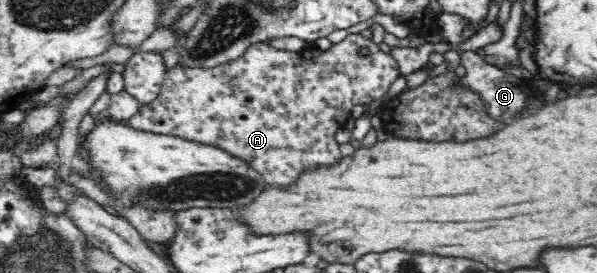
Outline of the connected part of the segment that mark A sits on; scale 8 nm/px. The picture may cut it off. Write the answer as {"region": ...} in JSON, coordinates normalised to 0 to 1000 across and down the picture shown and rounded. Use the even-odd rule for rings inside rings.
{"region":[[[586,121],[573,154],[558,161],[546,187],[533,179],[524,161],[504,176],[503,187],[486,187],[472,176],[459,176],[452,168],[449,154],[429,158],[420,161],[404,209],[358,249],[312,249],[305,238],[296,238],[296,245],[280,256],[268,337],[260,366],[248,381],[236,385],[231,418],[219,425],[211,443],[211,454],[241,484],[293,498],[315,516],[369,542],[402,582],[402,590],[412,590],[415,612],[422,612],[422,619],[429,623],[429,630],[442,648],[442,667],[449,667],[449,674],[466,674],[466,681],[482,681],[482,674],[496,667],[496,652],[499,652],[513,615],[519,615],[519,608],[566,601],[566,586],[573,579],[573,560],[566,542],[568,524],[559,509],[563,476],[566,469],[578,469],[581,440],[590,425],[590,396],[593,396],[596,381],[615,388],[621,374],[640,359],[650,330],[653,330],[655,308],[668,275],[670,253],[665,220],[653,194],[637,183],[633,165],[623,154],[621,143],[606,136],[603,121]]]}

